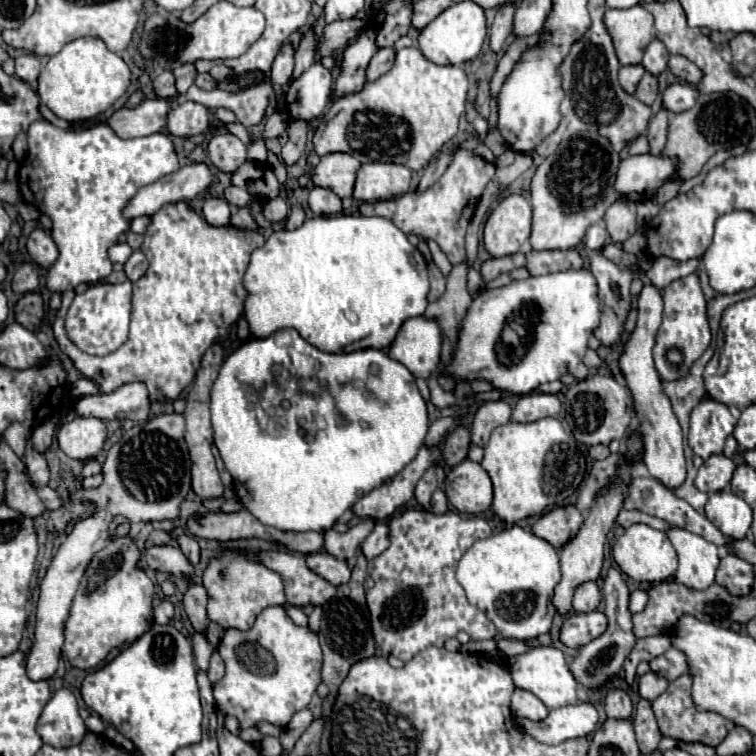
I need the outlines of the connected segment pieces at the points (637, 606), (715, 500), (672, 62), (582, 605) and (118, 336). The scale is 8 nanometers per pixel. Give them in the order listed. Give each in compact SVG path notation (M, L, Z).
M643 590L631 592L631 598L629 598L629 610L631 610L631 612L641 612L641 610L645 610L645 604L647 604L647 594L645 594Z
M729 488L709 494L709 500L705 504L705 514L725 536L733 540L737 538L743 540L753 520L751 506L745 500L737 498Z
M671 56L669 58L669 70L683 82L689 82L689 84L697 84L699 78L703 76L701 70L689 62L685 56Z
M585 582L575 590L575 596L573 596L575 612L587 614L587 612L597 610L599 604L601 604L601 590L599 590L597 582Z
M131 282L123 284L103 284L93 286L75 296L65 318L65 330L79 350L93 356L107 356L117 350L129 332L129 312L131 312Z

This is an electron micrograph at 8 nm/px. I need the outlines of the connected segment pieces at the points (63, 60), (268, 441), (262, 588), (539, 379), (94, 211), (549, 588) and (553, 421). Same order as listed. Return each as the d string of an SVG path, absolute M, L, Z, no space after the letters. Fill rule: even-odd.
M83 36L69 42L59 54L51 56L39 74L41 102L59 118L67 122L93 120L105 114L129 88L129 66L109 52L105 42L97 36Z
M291 330L289 348L277 346L273 336L253 338L223 362L211 388L211 422L215 446L219 448L225 468L233 476L235 492L259 522L277 530L325 532L361 496L393 478L415 458L417 450L423 446L429 416L425 398L415 384L415 376L383 350L365 348L349 354L325 354ZM319 364L321 372L327 376L327 384L337 386L335 398L327 392L325 380L317 376ZM359 422L369 422L371 430L363 430Z
M225 548L219 558L211 560L203 574L203 586L209 594L209 620L221 624L225 630L249 630L257 620L257 614L261 614L261 610L285 604L281 576L265 568L263 564L249 560L239 548Z
M567 270L517 280L495 290L485 290L483 294L473 298L473 304L463 316L461 334L457 338L457 354L453 354L453 362L449 362L449 370L453 370L453 374L457 374L457 378L461 380L487 380L497 390L529 394L545 382L559 380L563 374L569 372L571 366L577 366L583 360L587 340L597 324L597 284L589 270Z
M33 122L27 132L27 140L29 156L25 158L27 162L19 168L19 190L27 204L35 206L53 220L51 236L59 248L59 258L47 270L47 290L67 292L75 290L83 282L107 278L111 274L107 248L117 242L121 232L129 230L129 222L125 222L121 216L123 206L137 194L141 186L157 182L161 176L167 176L179 168L171 138L167 134L155 134L123 140L115 136L105 122L83 132L69 132L67 128L57 128L51 122Z
M513 526L485 540L477 540L459 560L457 580L463 586L467 600L487 614L487 618L495 624L495 628L503 638L533 640L551 628L551 620L553 620L553 616L549 616L551 596L553 596L555 584L561 580L559 556L549 542L545 542L543 538L537 538L533 532L527 532L521 526Z
M541 418L531 424L507 422L495 428L485 446L481 466L493 482L493 510L509 524L535 514L541 516L549 508L561 506L577 492L585 478L585 456L557 418Z

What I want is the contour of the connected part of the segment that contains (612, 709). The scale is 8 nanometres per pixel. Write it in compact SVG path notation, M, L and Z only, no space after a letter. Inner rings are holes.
M613 690L607 694L605 700L605 712L609 718L617 718L617 720L629 720L631 712L633 712L633 704L627 692L623 690Z

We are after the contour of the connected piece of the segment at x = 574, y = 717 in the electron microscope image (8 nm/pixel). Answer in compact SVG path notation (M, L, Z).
M583 700L579 704L567 704L551 710L541 722L521 718L517 722L519 728L535 740L543 744L561 744L571 738L593 734L597 730L599 712L589 700Z

